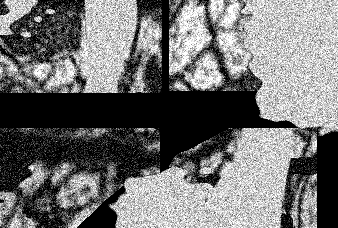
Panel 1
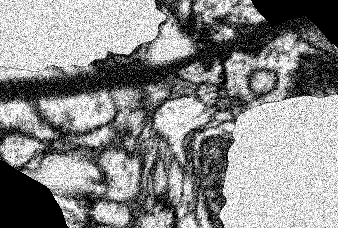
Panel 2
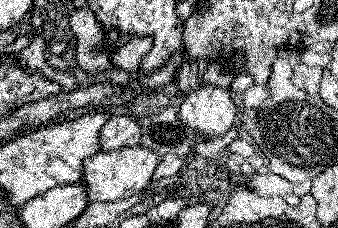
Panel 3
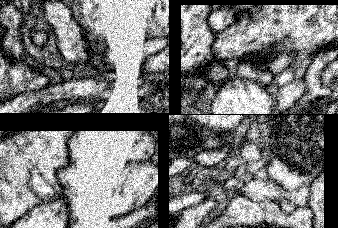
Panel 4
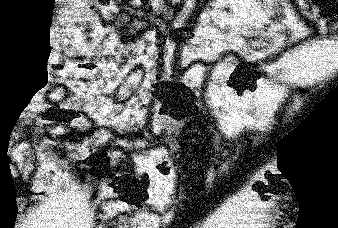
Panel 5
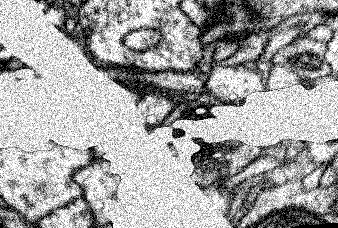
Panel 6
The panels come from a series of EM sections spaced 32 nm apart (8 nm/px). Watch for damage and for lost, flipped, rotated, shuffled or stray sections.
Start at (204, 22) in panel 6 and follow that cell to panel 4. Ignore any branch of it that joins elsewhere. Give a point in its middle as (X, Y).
(222, 18)

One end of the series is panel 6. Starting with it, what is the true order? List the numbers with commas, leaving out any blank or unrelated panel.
6, 5, 4, 3, 2, 1

